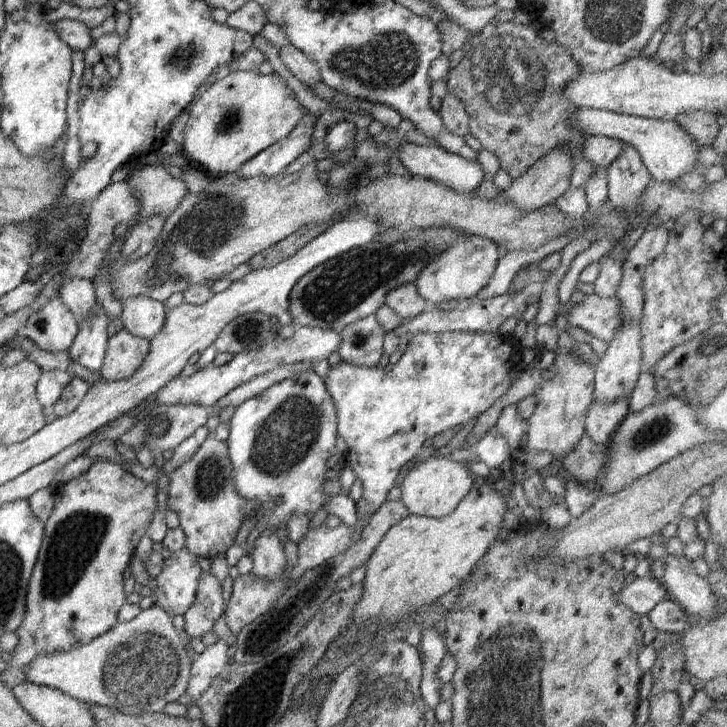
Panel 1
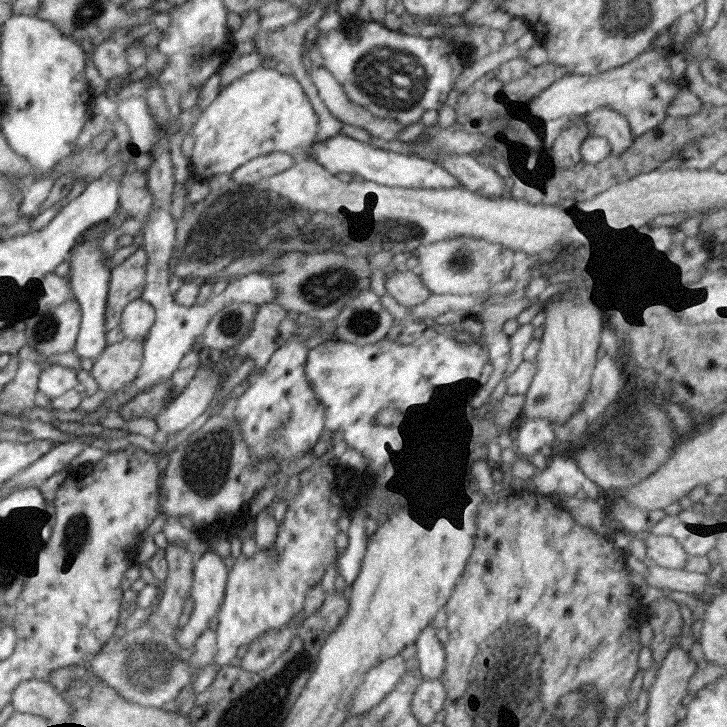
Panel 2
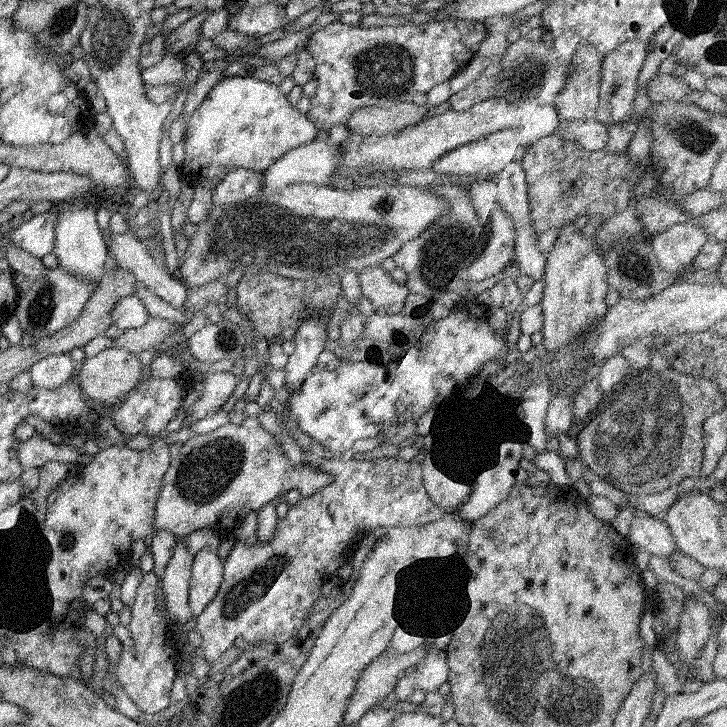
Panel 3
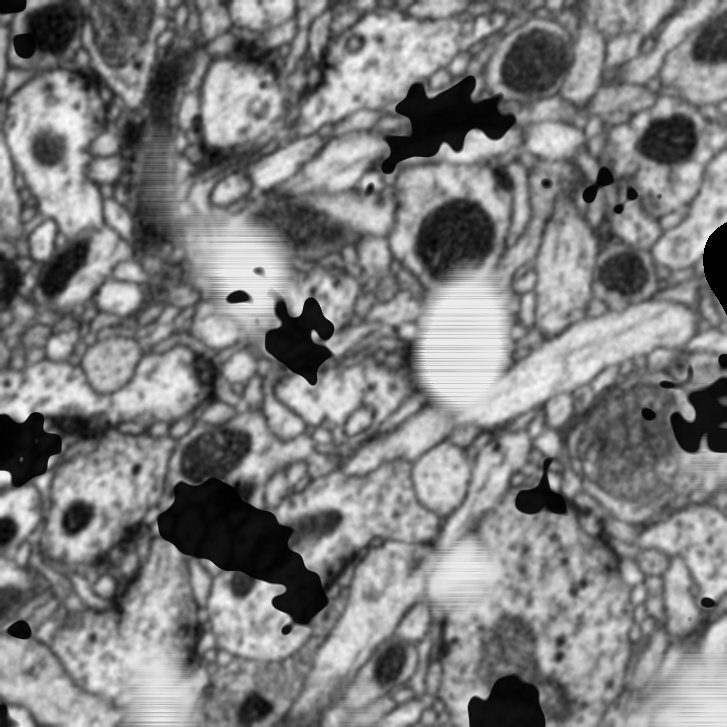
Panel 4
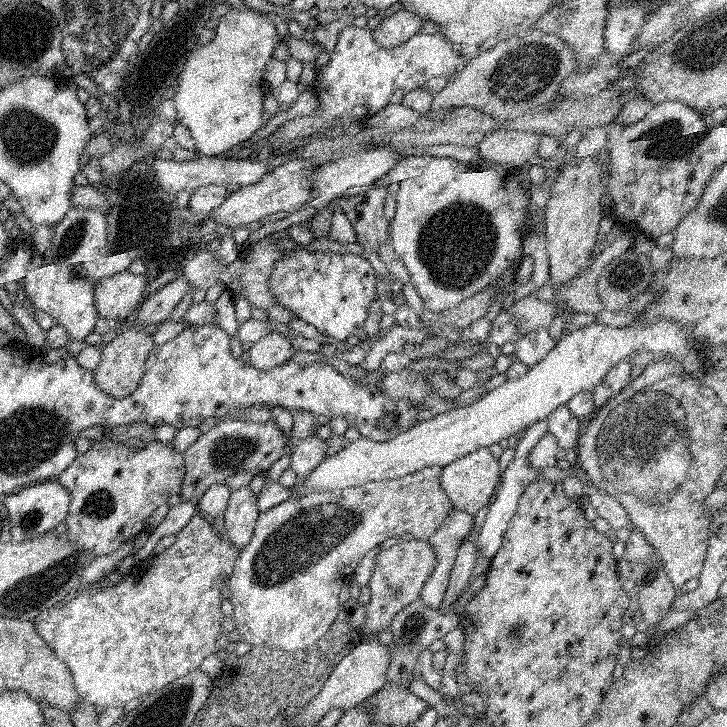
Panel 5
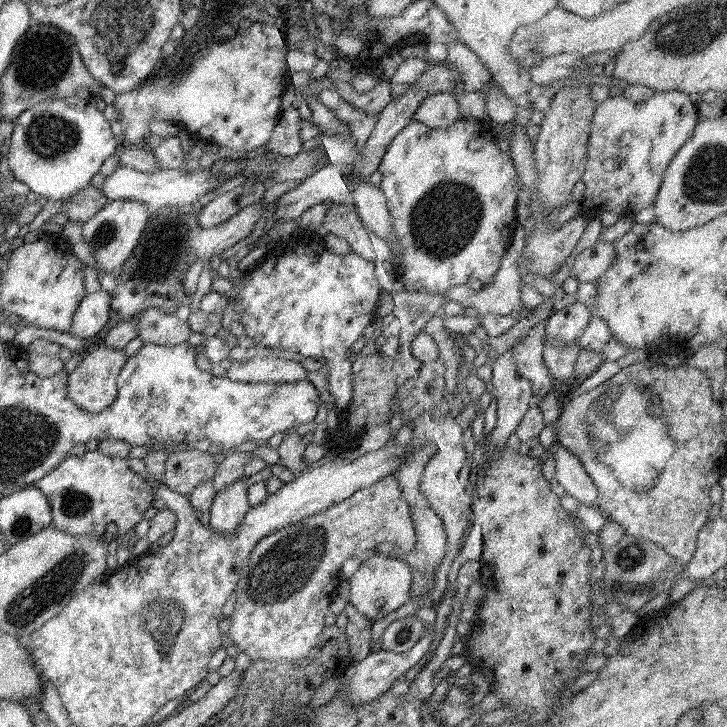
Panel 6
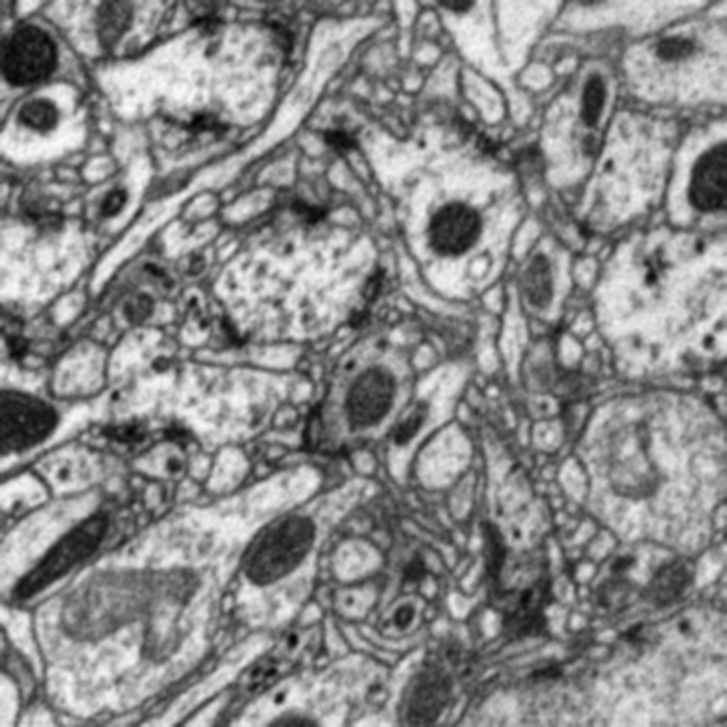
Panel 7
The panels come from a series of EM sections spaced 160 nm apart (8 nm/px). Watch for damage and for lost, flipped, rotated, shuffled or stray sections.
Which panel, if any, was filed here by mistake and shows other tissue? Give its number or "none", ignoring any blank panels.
none

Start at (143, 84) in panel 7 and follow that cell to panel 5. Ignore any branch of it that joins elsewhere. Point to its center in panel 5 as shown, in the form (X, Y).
(219, 100)

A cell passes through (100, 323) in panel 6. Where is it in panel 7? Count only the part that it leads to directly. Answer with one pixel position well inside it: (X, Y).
(65, 311)

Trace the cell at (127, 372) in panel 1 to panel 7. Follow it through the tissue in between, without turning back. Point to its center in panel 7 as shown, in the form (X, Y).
(81, 373)

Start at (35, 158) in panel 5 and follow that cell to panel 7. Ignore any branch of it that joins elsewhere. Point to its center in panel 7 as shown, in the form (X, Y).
(46, 127)

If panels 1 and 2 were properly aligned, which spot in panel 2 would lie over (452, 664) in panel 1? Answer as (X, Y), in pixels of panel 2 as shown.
(450, 681)

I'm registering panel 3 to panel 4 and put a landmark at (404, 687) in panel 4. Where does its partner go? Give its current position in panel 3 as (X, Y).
(411, 675)

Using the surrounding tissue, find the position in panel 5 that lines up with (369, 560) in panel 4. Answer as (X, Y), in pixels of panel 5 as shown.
(393, 555)

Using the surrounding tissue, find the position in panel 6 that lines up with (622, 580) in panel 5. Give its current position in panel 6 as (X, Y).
(610, 574)

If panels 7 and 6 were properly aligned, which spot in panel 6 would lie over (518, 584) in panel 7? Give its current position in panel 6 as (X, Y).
(512, 570)

